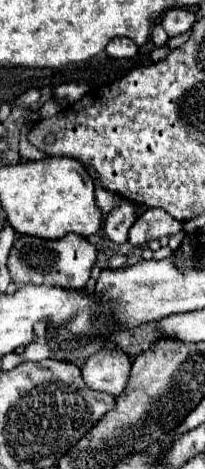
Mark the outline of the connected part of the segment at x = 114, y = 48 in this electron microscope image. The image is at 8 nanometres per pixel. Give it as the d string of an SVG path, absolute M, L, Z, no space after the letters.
M116 37L116 39L112 39L112 41L108 43L108 47L106 47L108 57L114 57L114 59L132 57L132 55L136 55L136 51L138 51L136 43L132 43L132 41L126 39L126 37Z

